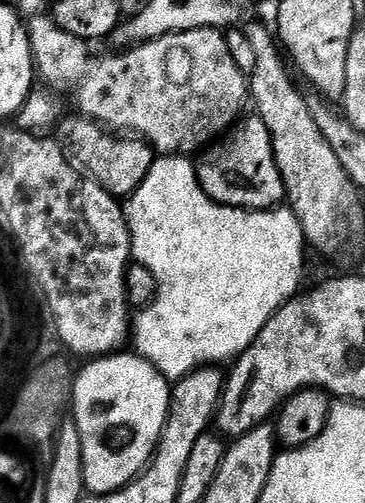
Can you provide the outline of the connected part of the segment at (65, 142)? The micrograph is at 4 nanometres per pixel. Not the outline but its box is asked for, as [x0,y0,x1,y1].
[57,116,157,200]

